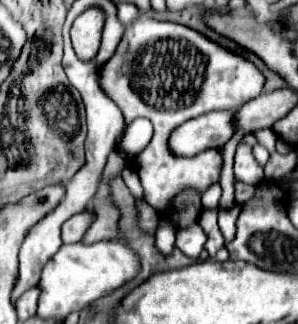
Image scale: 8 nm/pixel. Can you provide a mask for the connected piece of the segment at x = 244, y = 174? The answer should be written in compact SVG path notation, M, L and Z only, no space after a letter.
M238 145L236 157L234 157L234 175L236 179L250 183L250 185L258 185L264 179L264 171L252 157L250 145Z

